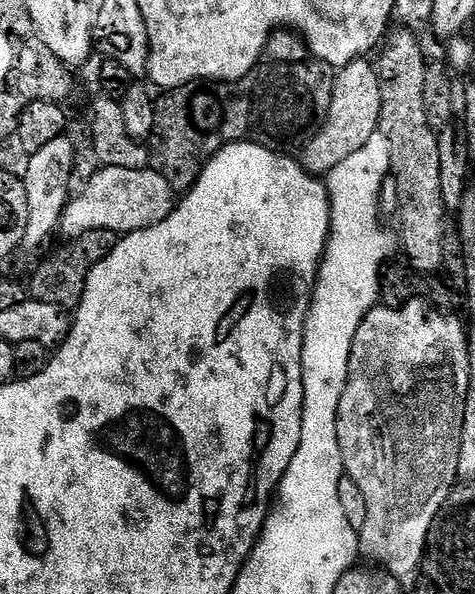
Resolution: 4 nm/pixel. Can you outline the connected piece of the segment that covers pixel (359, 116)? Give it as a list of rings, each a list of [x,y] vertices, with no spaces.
[[[358,58],[343,66],[333,78],[333,93],[322,123],[299,152],[301,170],[310,175],[327,175],[332,168],[364,147],[370,135],[376,133],[381,109],[379,77],[375,64],[367,58]]]

